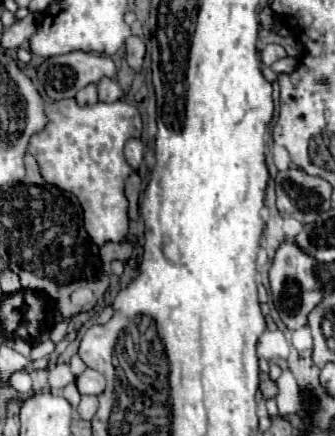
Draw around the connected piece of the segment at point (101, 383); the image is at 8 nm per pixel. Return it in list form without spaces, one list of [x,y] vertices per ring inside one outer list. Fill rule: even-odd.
[[[87,368],[81,376],[77,376],[77,390],[81,396],[99,396],[105,390],[105,376],[93,368]]]

